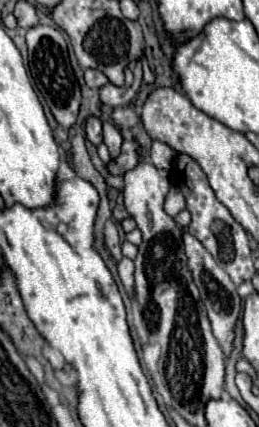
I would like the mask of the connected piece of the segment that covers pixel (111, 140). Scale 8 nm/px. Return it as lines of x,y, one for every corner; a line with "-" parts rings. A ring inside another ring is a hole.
104,121
104,143
108,145
108,151
110,151
112,161
120,153
120,141
122,141
122,135
116,131
116,127
110,121

